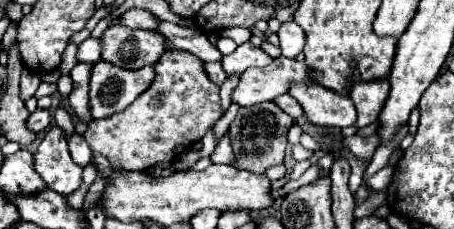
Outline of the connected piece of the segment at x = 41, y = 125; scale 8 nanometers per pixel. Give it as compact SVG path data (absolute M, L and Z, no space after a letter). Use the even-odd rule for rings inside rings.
M37 109L27 119L27 129L33 133L41 133L51 125L51 113L47 109Z

